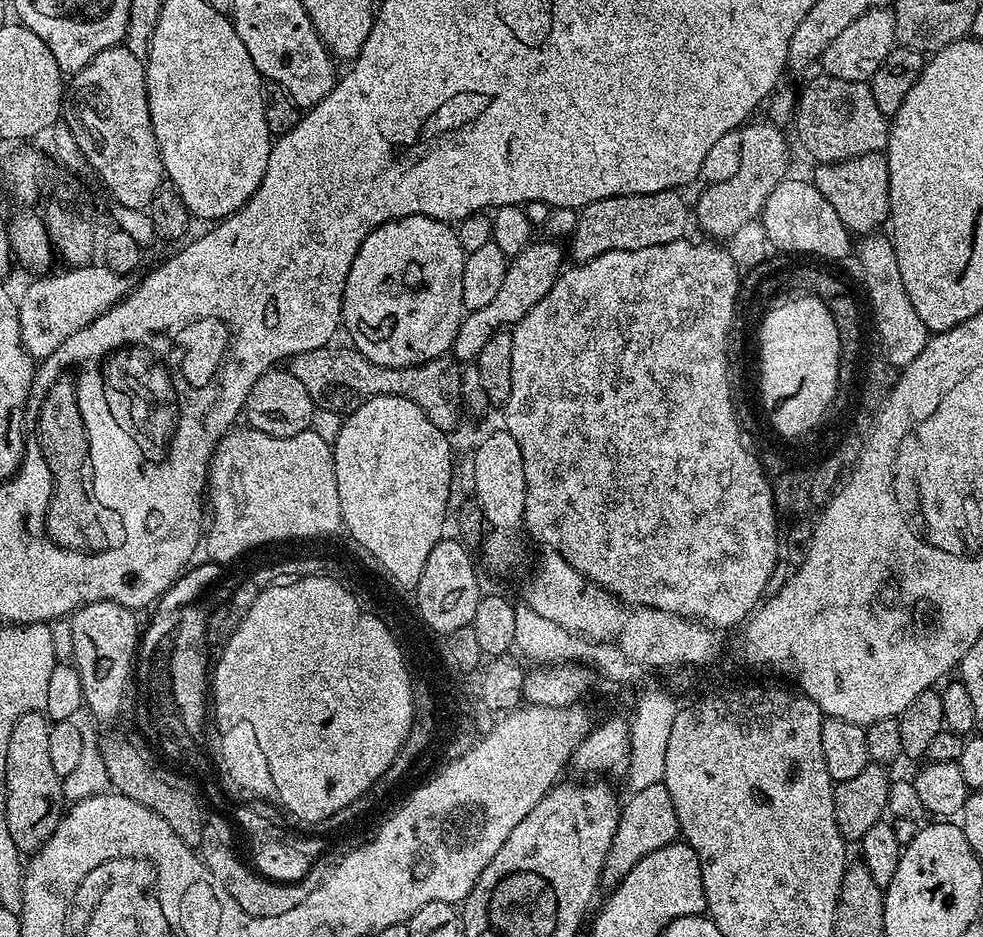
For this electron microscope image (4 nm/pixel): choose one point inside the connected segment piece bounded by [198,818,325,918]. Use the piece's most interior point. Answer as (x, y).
(259, 896)

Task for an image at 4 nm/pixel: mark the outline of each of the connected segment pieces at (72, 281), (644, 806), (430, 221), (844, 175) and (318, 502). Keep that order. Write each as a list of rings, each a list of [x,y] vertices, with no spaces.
[[[72,266],[64,271],[68,272],[57,271],[33,279],[32,285],[18,296],[20,341],[36,362],[54,354],[54,350],[62,346],[70,334],[78,334],[78,330],[110,310],[130,291],[128,276],[119,276],[99,266]]]
[[[663,783],[638,789],[629,796],[620,809],[620,821],[614,830],[614,838],[600,875],[601,885],[608,890],[615,888],[630,869],[646,858],[646,854],[654,854],[654,850],[677,843],[680,836],[678,814],[674,814],[674,802],[670,802],[670,794],[664,789]]]
[[[407,216],[397,220],[387,220],[382,226],[378,226],[362,242],[358,254],[354,254],[354,266],[350,266],[350,274],[346,278],[344,287],[344,307],[342,309],[342,328],[348,331],[351,343],[357,352],[360,352],[370,362],[378,362],[383,368],[410,368],[413,364],[425,364],[428,360],[441,359],[451,349],[454,338],[458,334],[458,326],[465,318],[464,303],[462,302],[462,270],[464,269],[464,257],[466,248],[460,245],[456,232],[451,223],[443,220],[435,220],[429,216]]]
[[[883,151],[862,154],[852,160],[836,163],[821,163],[816,169],[814,183],[816,189],[834,206],[838,218],[852,234],[872,234],[889,223],[890,210],[890,170],[888,157]]]
[[[233,427],[221,436],[220,445],[208,464],[206,500],[210,505],[210,523],[206,528],[207,559],[223,566],[228,566],[231,560],[238,559],[243,552],[259,544],[268,544],[271,540],[288,542],[296,532],[333,529],[336,527],[336,515],[340,513],[340,503],[332,444],[318,438],[318,434],[311,430],[290,438],[274,438],[270,434],[262,434],[257,428]]]

